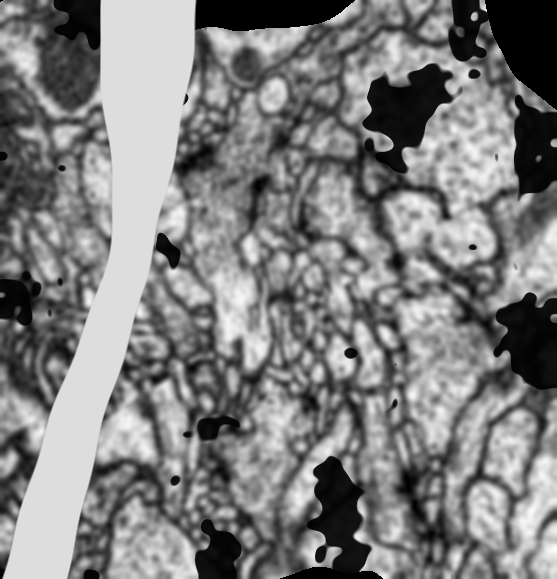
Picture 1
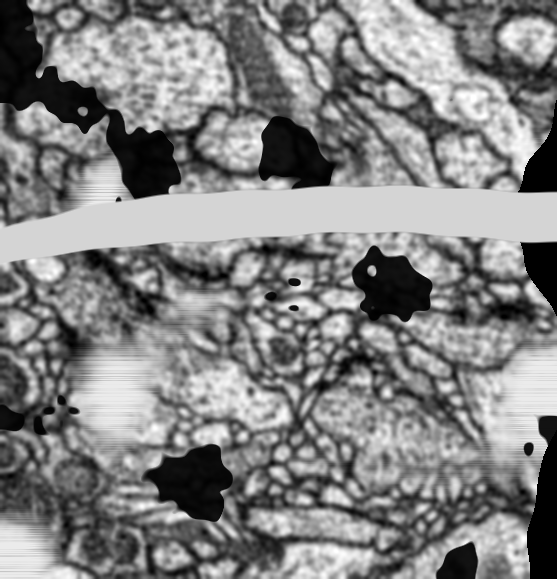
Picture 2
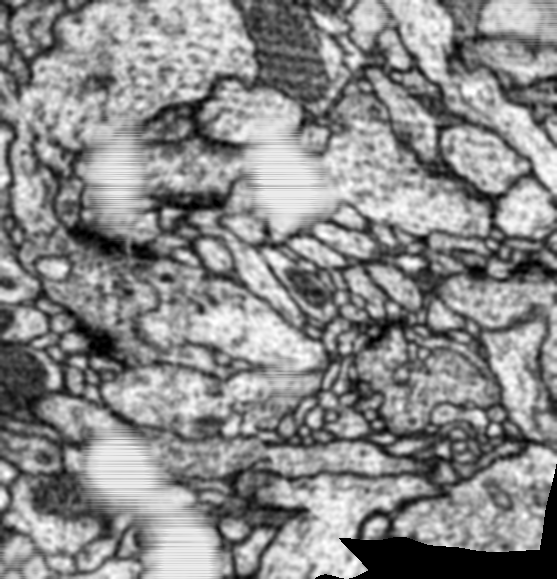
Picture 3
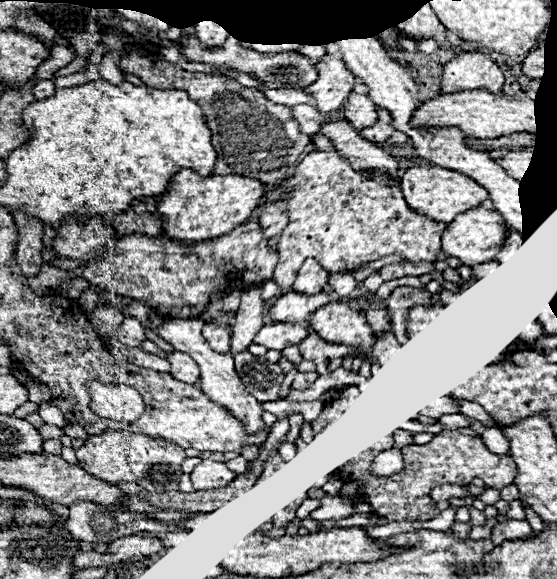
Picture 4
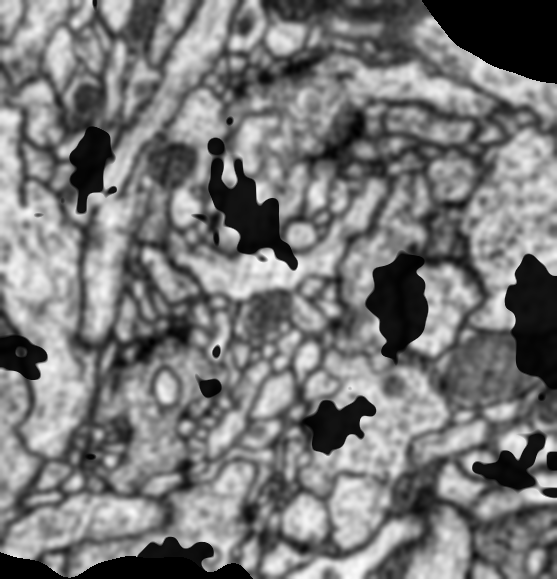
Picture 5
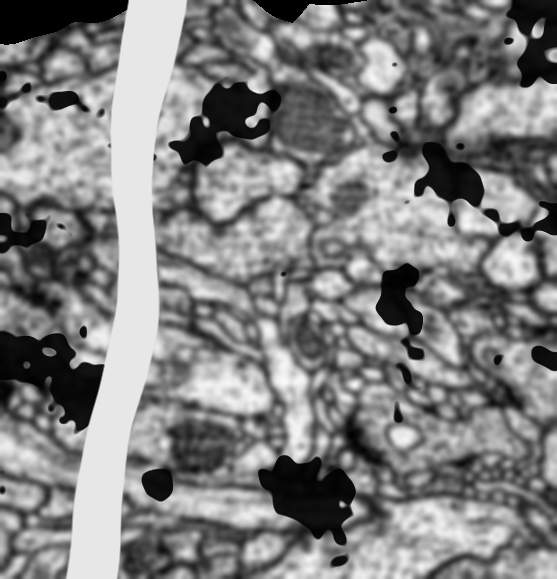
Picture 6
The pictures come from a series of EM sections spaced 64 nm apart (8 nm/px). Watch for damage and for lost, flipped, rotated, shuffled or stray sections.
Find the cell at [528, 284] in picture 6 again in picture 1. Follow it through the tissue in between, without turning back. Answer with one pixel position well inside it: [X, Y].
[488, 507]

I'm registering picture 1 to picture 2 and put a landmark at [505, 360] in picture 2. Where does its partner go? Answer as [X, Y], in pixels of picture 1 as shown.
[377, 545]

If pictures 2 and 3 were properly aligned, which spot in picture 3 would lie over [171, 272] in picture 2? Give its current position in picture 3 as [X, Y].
[168, 209]

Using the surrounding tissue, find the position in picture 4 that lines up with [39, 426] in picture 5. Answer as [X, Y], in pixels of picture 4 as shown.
[462, 569]

